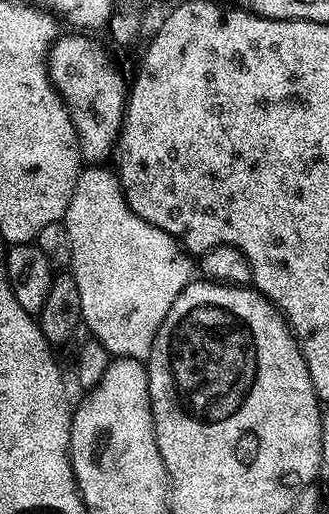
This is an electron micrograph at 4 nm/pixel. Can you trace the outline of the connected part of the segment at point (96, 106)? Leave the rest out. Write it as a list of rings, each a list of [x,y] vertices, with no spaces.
[[[59,38],[48,56],[49,74],[56,90],[64,98],[76,135],[80,139],[80,154],[89,164],[100,165],[113,154],[120,126],[124,123],[126,79],[108,69],[104,51],[92,39]]]

